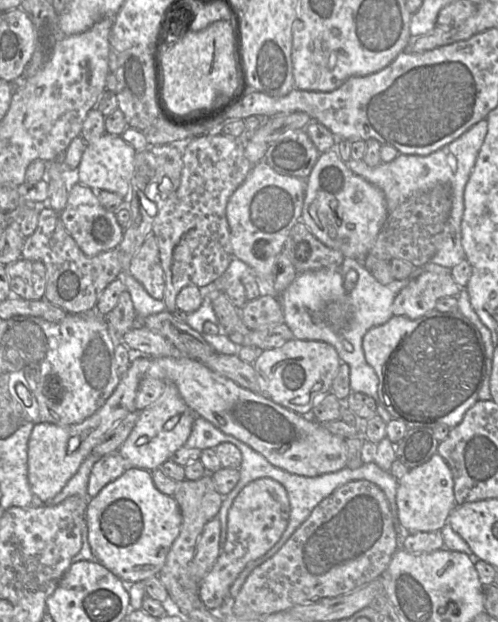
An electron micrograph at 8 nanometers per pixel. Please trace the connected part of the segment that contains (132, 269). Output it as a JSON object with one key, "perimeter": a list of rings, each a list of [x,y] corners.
{"perimeter":[[[151,233],[130,262],[129,273],[156,300],[163,300],[165,277],[161,266],[159,247]]]}

